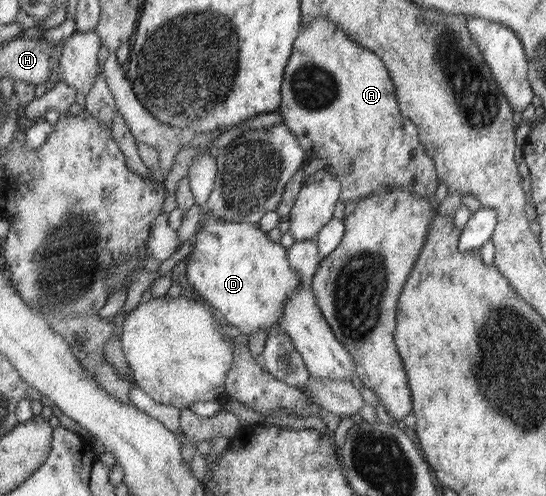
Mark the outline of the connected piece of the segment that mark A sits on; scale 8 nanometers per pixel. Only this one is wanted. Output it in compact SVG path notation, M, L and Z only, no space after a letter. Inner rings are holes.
M324 19L315 20L296 37L282 85L282 103L277 111L282 115L281 123L291 129L308 153L330 161L329 172L336 174L343 185L344 203L359 202L376 189L390 185L427 197L436 192L438 179L434 167L420 163L426 161L426 149L424 144L420 145L416 125L400 111L385 63L373 51L352 41L340 25Z

